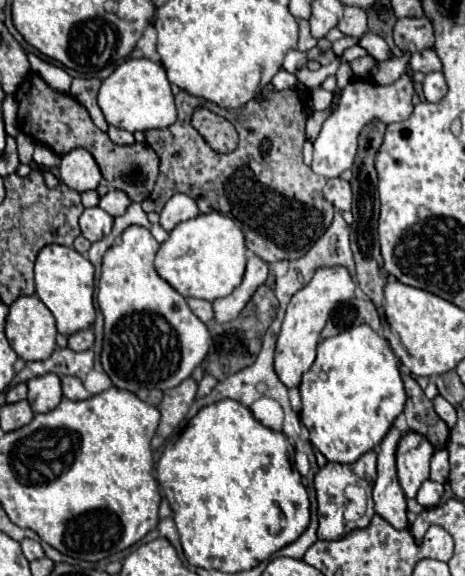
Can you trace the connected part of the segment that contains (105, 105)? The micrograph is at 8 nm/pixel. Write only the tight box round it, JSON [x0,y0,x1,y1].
[98,57,176,133]

